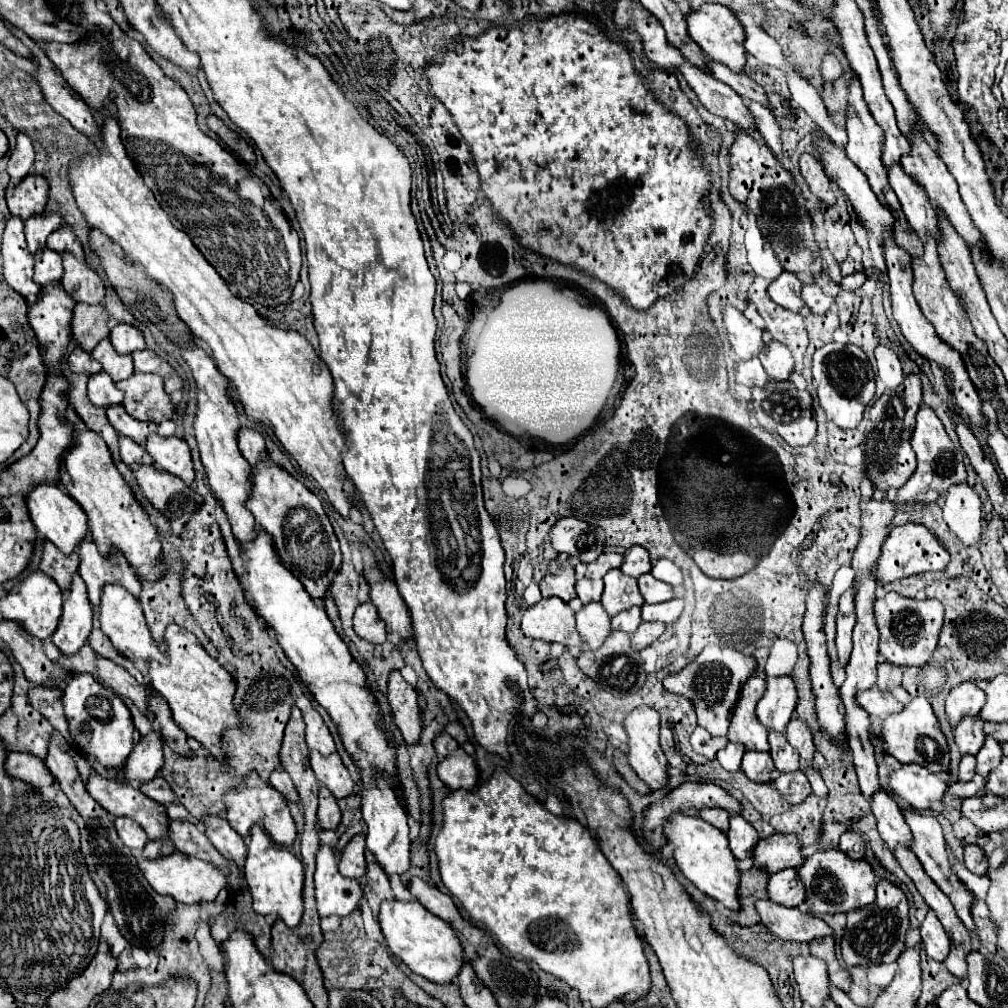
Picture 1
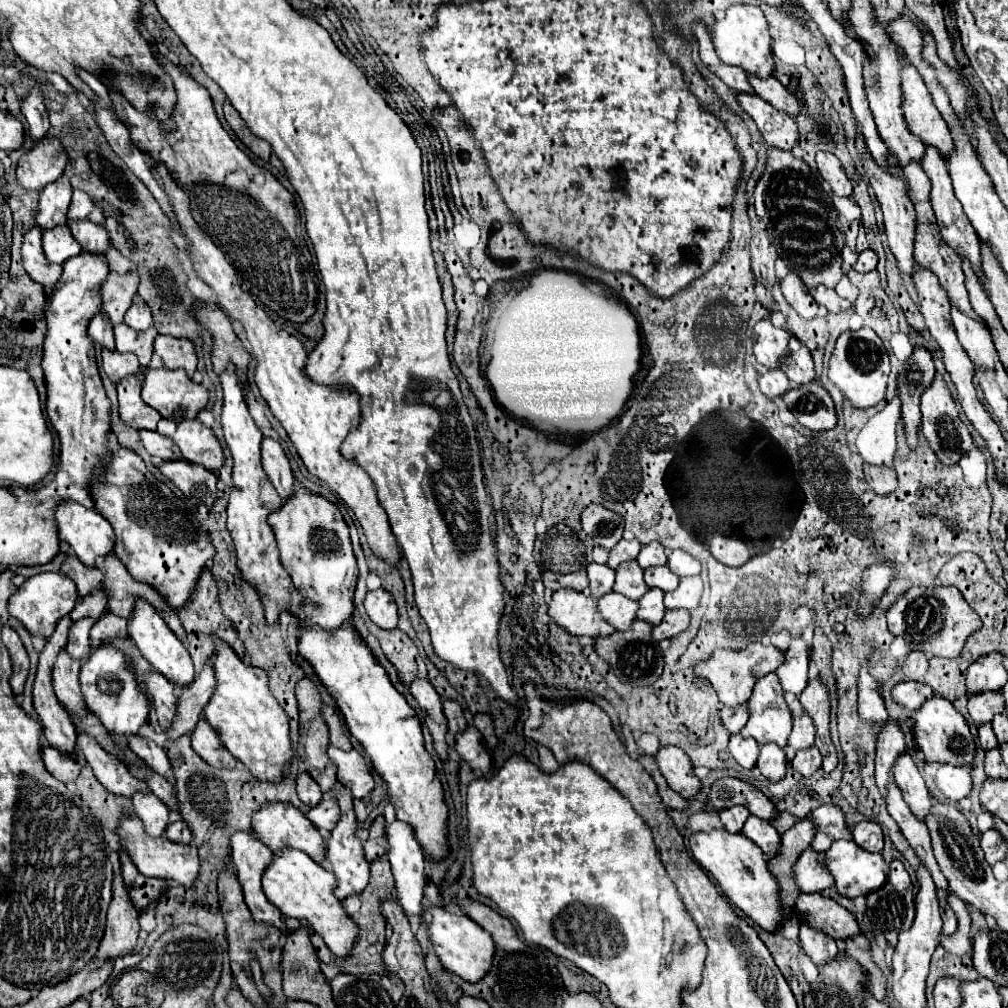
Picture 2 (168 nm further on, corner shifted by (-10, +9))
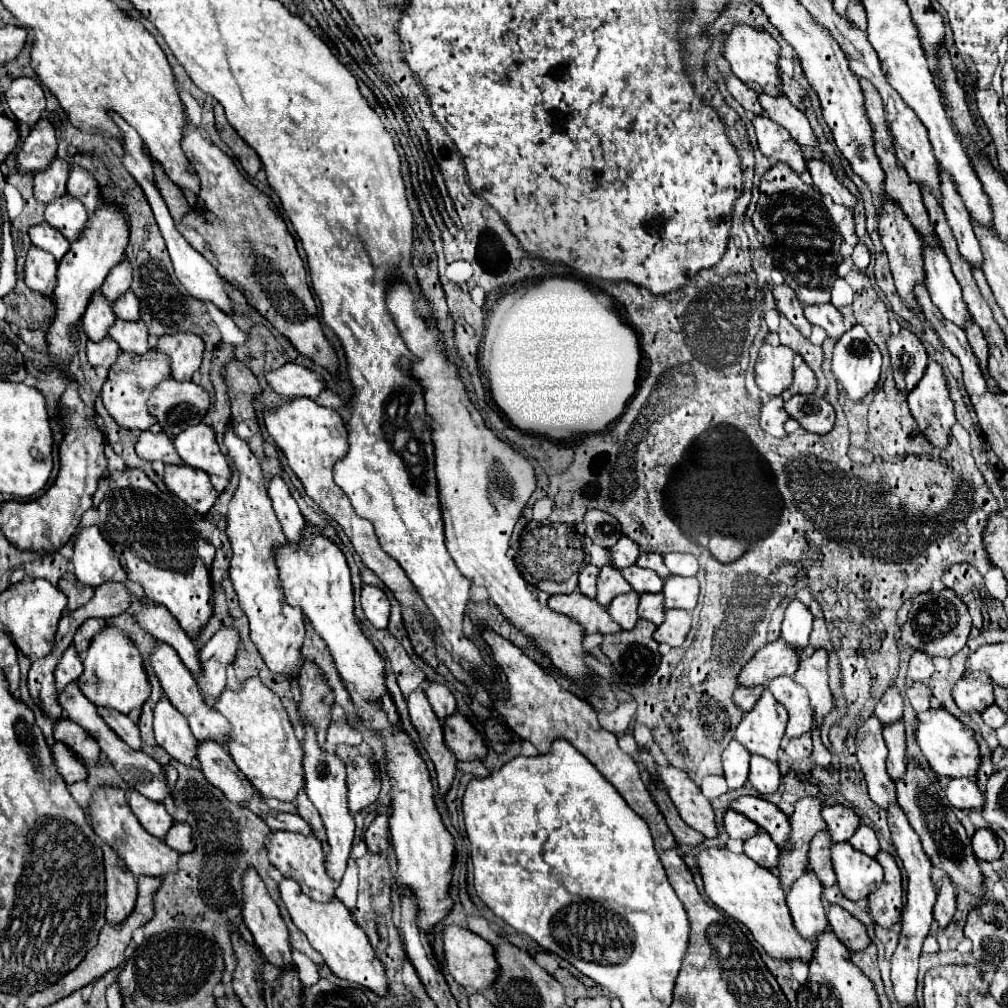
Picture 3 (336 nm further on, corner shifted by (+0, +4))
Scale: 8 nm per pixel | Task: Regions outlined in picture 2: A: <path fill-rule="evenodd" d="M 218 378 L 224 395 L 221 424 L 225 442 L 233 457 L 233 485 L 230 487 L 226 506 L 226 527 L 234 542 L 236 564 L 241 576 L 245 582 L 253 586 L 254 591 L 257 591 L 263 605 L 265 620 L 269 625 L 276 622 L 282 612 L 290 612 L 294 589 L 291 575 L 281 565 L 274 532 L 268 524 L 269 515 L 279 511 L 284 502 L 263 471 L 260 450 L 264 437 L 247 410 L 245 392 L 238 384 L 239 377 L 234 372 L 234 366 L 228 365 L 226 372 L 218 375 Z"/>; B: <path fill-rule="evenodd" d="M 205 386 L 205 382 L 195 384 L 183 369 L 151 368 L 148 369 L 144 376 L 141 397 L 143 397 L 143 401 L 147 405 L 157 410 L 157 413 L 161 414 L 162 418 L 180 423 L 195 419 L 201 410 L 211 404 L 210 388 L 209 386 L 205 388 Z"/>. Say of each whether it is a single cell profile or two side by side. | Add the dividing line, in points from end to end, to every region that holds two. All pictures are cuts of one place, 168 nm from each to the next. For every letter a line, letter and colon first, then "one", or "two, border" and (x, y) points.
A: one
B: one

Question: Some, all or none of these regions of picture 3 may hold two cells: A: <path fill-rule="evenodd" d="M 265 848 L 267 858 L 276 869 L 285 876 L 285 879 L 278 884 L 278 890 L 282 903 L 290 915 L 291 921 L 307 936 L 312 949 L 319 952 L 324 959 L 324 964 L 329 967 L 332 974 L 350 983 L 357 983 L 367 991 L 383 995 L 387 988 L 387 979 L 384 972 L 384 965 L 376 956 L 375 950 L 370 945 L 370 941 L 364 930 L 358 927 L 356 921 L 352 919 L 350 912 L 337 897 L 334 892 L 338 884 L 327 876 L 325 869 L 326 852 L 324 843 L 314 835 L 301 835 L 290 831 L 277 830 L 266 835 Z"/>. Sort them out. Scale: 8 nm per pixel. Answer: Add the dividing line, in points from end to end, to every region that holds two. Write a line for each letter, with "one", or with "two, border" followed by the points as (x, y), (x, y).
A: two, border (285, 877), (292, 878), (312, 898), (326, 901), (333, 897)

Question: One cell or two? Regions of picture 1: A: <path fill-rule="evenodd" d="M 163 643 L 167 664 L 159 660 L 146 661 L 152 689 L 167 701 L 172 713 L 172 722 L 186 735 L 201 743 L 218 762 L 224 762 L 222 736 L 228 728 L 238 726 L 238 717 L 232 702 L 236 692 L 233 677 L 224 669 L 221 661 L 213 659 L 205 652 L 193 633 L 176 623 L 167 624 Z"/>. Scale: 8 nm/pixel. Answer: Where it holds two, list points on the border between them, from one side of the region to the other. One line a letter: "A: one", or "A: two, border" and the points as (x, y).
A: one

